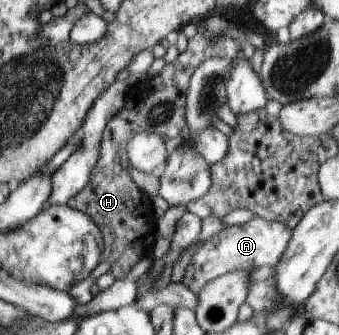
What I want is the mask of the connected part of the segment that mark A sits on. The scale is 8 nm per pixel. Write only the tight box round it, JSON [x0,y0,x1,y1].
[182,217,292,294]

